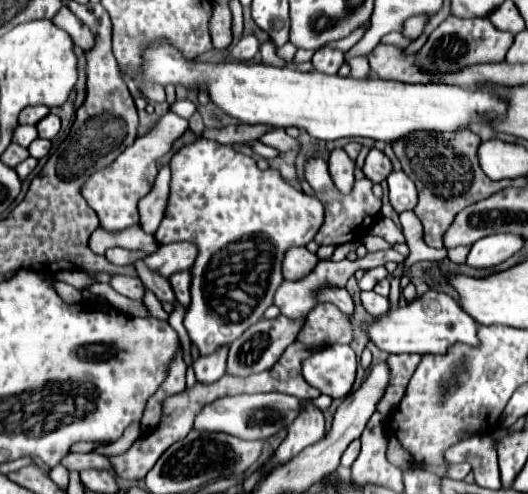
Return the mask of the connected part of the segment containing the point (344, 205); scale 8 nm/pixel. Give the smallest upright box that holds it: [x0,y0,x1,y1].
[305,159,381,245]

